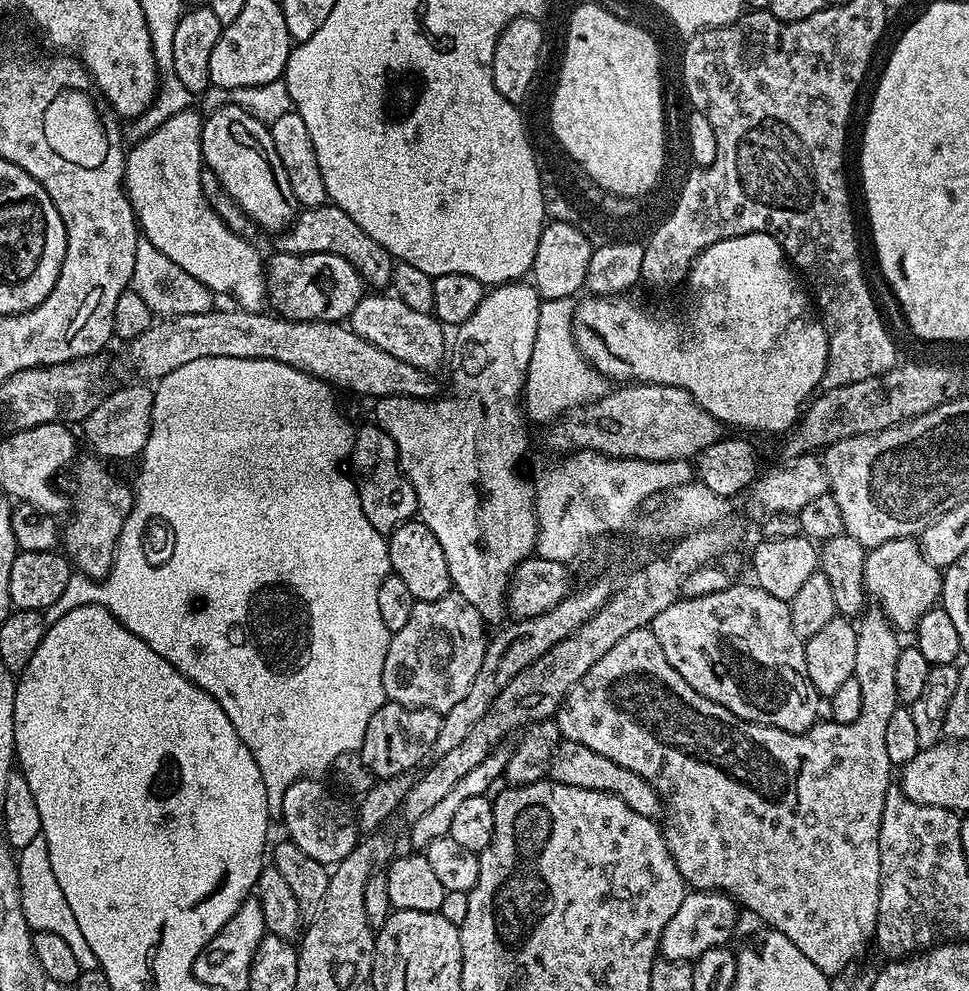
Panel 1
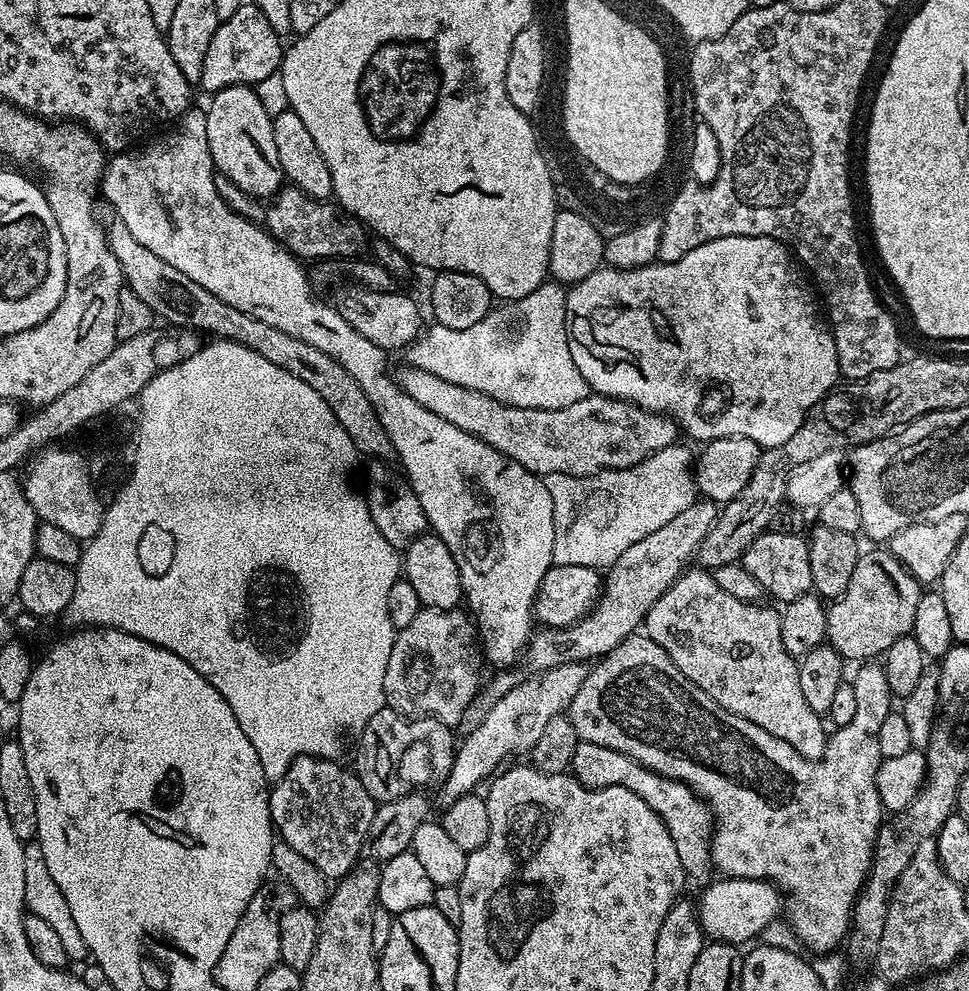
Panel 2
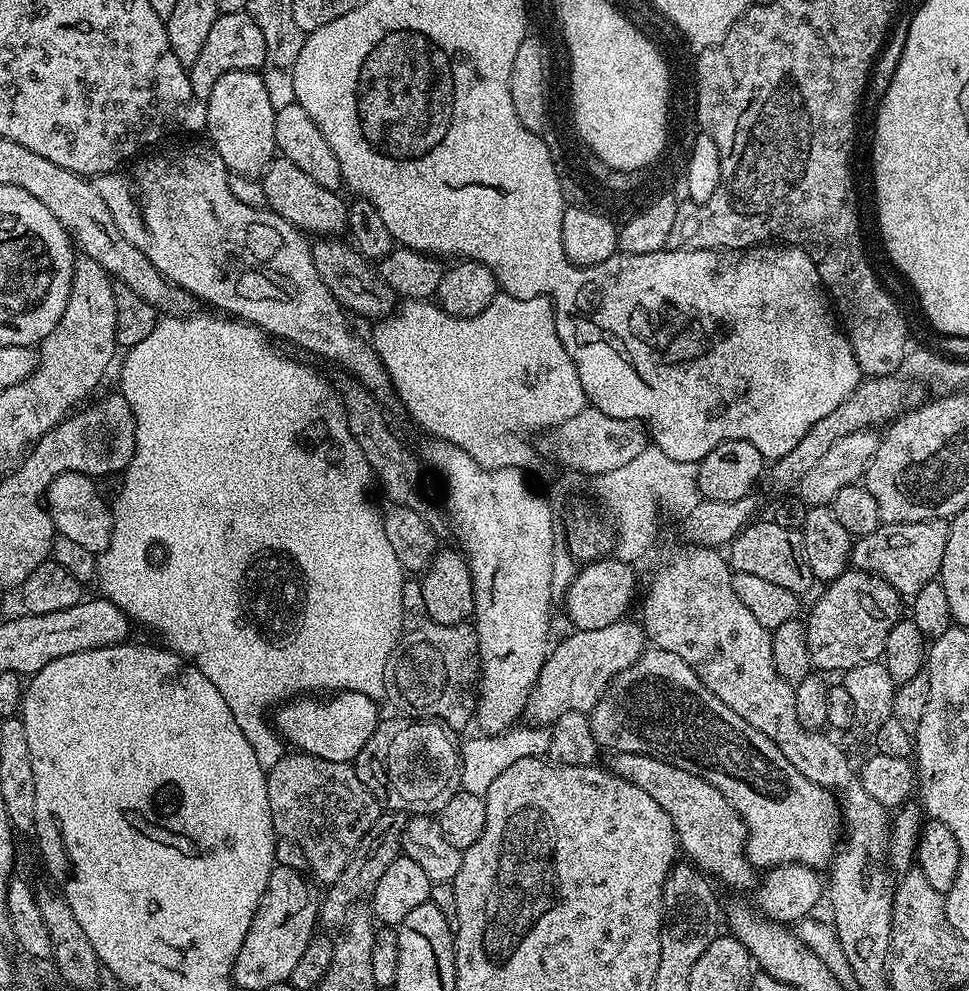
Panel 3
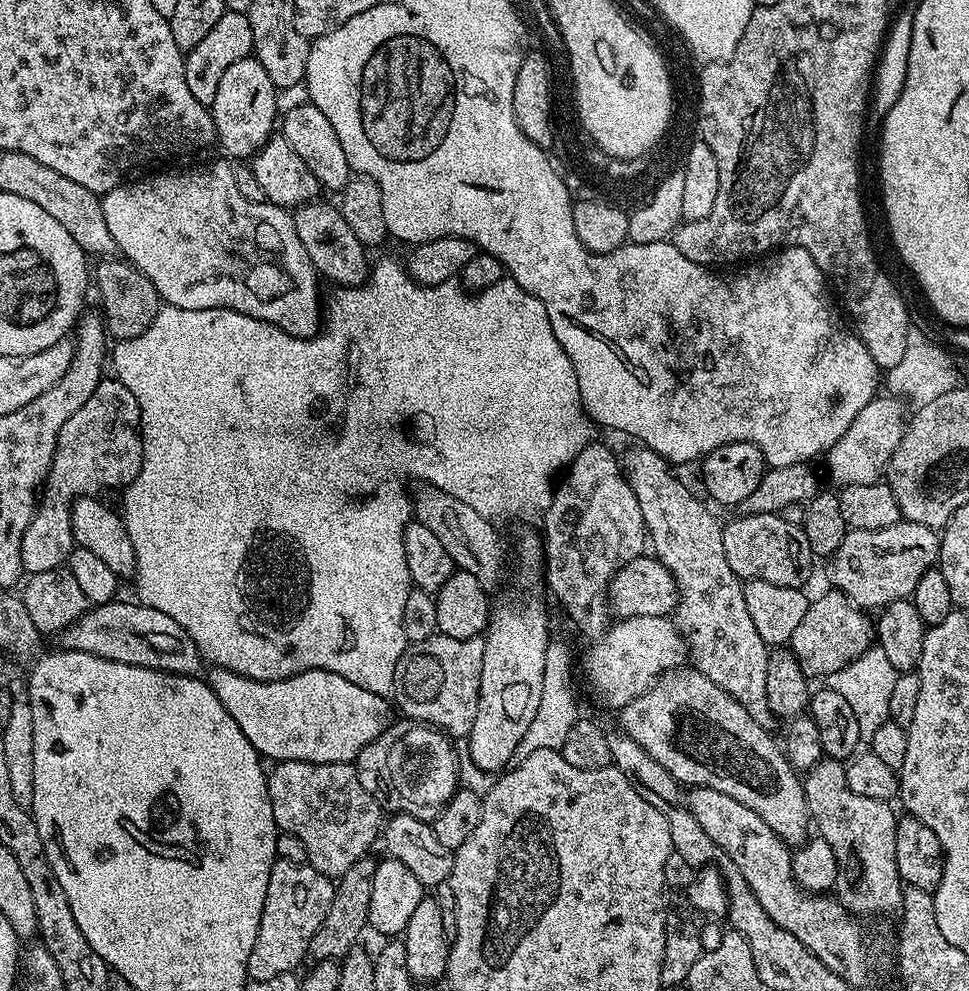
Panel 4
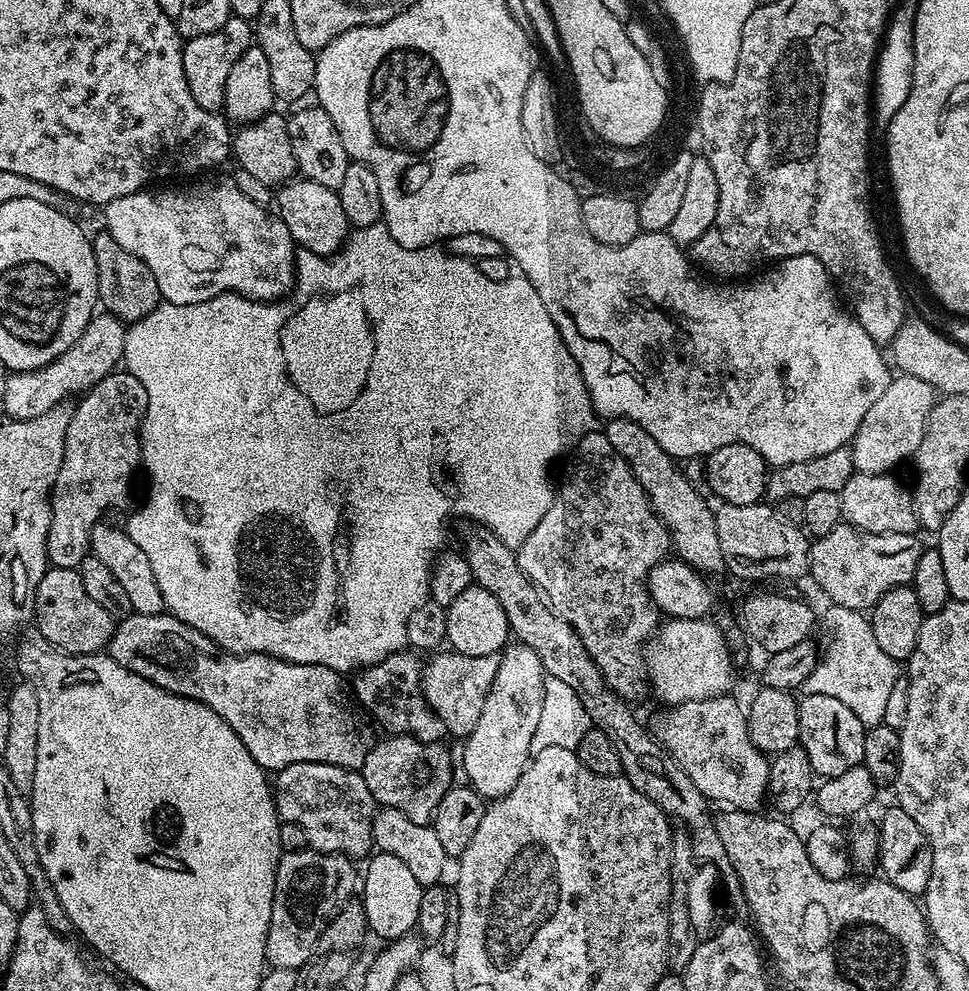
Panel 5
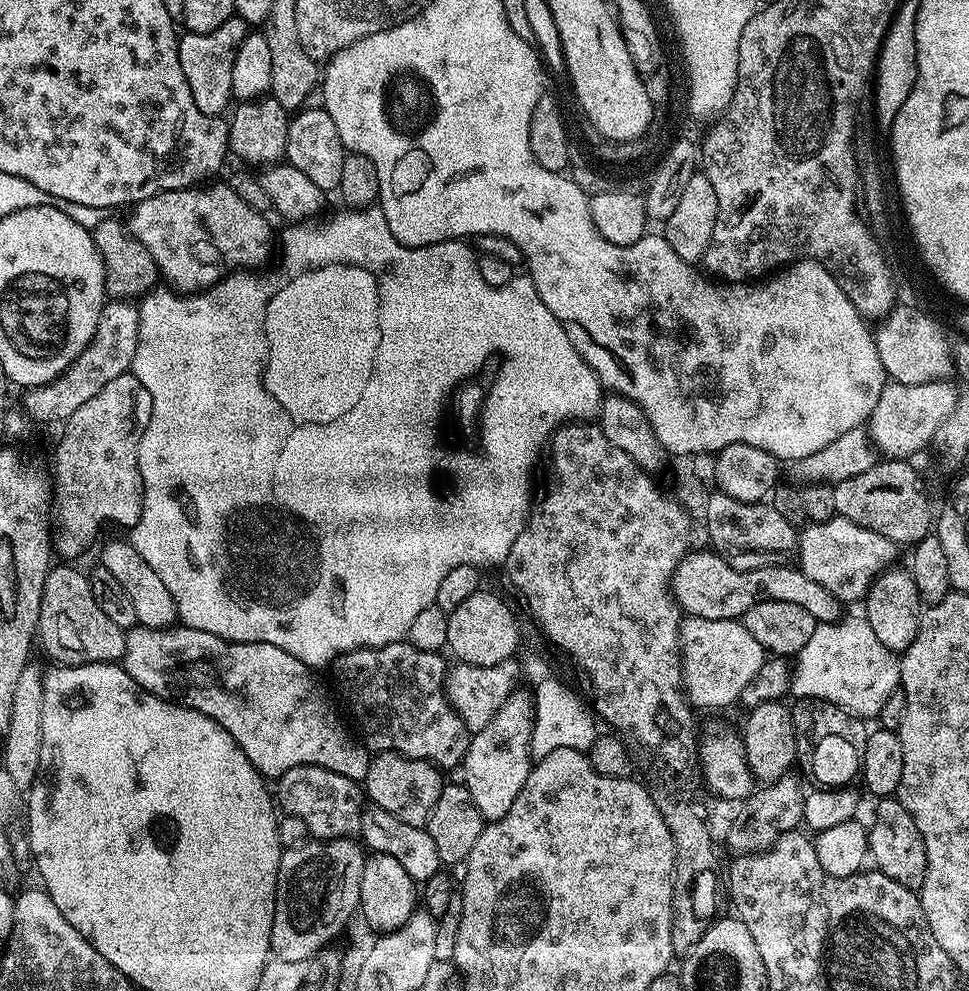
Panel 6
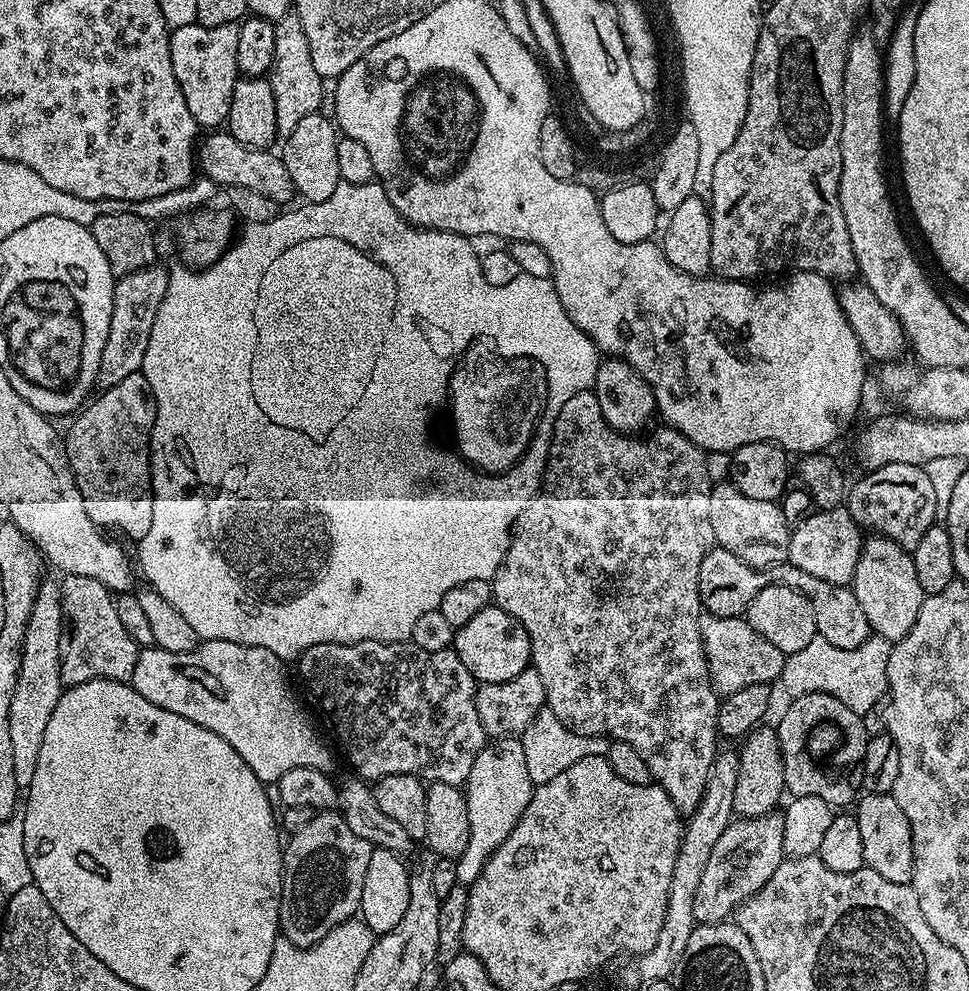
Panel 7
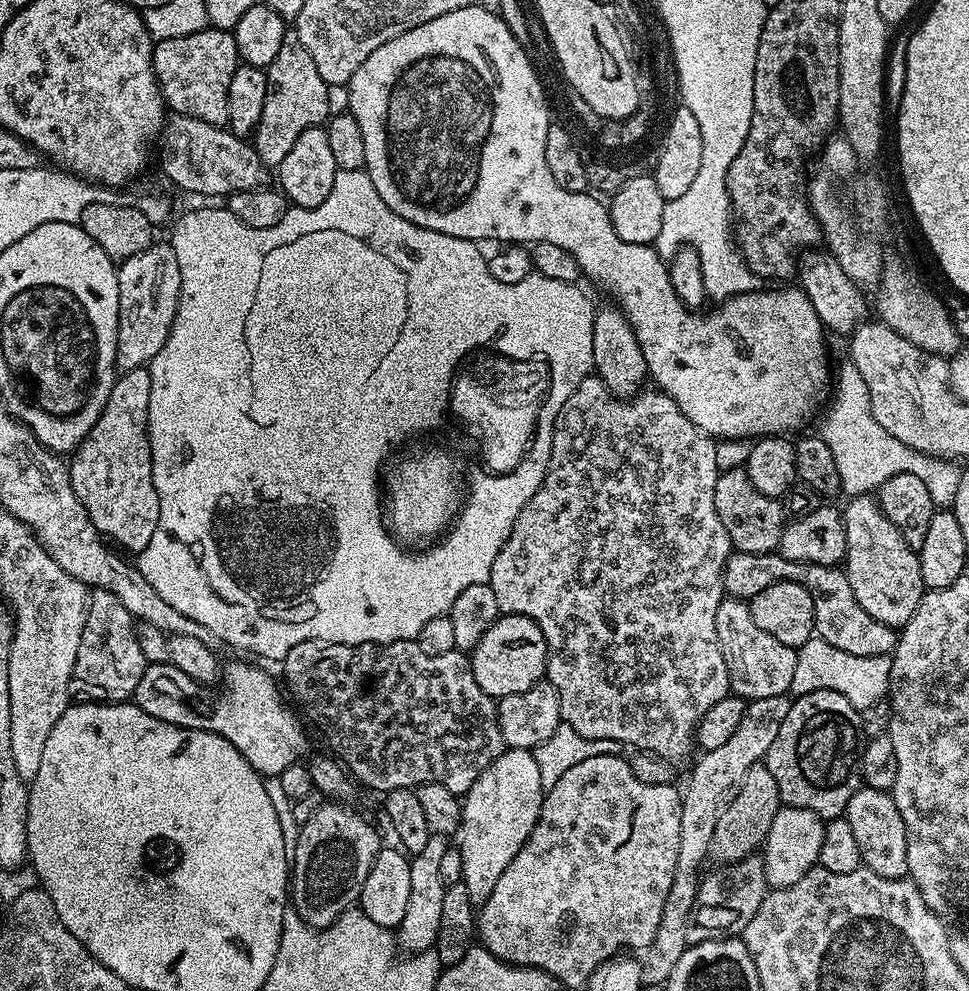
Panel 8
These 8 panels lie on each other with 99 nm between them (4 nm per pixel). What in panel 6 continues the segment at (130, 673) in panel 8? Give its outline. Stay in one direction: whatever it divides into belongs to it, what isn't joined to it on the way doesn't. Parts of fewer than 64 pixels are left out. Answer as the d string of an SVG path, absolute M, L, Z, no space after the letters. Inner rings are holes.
M60 562L49 568L46 574L46 586L42 586L42 606L40 607L40 627L38 629L39 643L44 643L45 650L56 659L55 663L60 666L114 664L123 661L126 650L125 629L119 628L98 606L98 602L94 600L91 579L85 573L83 576L78 569L72 567L76 566Z

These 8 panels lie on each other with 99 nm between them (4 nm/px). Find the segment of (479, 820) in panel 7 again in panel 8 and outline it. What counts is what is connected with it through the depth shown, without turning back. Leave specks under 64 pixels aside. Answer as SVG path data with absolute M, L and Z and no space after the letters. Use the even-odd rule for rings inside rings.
M505 747L504 753L482 770L474 786L463 793L460 828L454 840L462 854L462 882L473 901L485 900L494 890L494 882L502 878L502 870L514 862L514 854L530 838L530 830L534 830L540 817L545 791L535 755L526 748Z

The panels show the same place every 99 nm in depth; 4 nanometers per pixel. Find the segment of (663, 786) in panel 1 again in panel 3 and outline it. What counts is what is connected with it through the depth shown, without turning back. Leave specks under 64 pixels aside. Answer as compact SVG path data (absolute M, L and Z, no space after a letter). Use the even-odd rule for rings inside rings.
M655 646L649 647L629 668L619 672L611 680L603 694L600 695L599 702L594 705L591 712L587 713L587 717L590 722L590 730L594 730L594 738L601 749L608 748L607 750L612 752L637 752L653 756L662 762L670 762L670 766L679 766L681 770L690 770L690 774L698 774L702 778L706 778L706 782L710 782L710 786L722 790L722 794L726 794L730 806L734 806L734 810L743 818L745 826L748 827L748 843L744 845L744 852L753 868L767 870L776 867L777 864L801 864L807 868L824 870L831 865L838 841L842 836L842 813L836 793L831 792L829 788L823 788L810 782L810 778L802 778L802 774L798 774L798 770L794 770L794 766L790 766L790 762L786 762L786 754L782 754L780 747L770 738L766 738L766 734L754 730L754 726L750 726L750 722L738 718L738 714L734 714L734 710L730 710L730 706L726 706L726 702L722 702L716 697L698 678L698 674L694 674L694 670L690 670L690 666L686 666L686 662L682 662L682 658L678 658L678 654L670 654Z

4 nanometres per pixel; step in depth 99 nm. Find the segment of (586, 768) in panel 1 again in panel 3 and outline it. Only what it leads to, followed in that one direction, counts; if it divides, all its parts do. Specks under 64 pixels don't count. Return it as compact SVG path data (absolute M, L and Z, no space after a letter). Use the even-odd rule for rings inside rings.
M612 752L610 758L612 761L606 764L609 772L618 778L626 778L626 782L634 782L638 790L646 790L646 794L650 794L650 798L654 798L666 814L670 814L679 851L683 855L685 852L689 856L685 857L705 876L716 882L721 880L732 888L751 889L757 883L757 869L753 868L744 852L744 845L748 843L748 827L734 806L730 806L722 790L710 786L706 778L690 774L690 770L670 766L670 762L662 762L653 756L637 752Z

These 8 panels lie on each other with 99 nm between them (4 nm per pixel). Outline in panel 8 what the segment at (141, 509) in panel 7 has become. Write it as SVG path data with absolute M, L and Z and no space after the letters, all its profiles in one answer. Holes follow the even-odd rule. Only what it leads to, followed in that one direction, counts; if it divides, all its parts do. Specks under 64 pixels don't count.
M147 367L123 373L110 390L98 422L94 422L90 434L71 453L68 464L74 494L78 494L78 502L82 502L90 522L94 522L101 537L117 540L121 549L129 548L132 554L150 546L150 538L154 538L158 526L158 494L154 490L148 437L149 410Z

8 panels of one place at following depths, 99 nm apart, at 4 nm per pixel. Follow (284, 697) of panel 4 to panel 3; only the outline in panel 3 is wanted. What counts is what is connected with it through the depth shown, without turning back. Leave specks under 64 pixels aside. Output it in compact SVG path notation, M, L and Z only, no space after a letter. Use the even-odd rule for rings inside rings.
M338 692L323 698L304 696L277 707L274 726L282 740L307 756L326 758L326 762L352 764L362 746L370 742L370 734L374 734L382 719L382 713L376 708L379 708L377 701L357 692Z

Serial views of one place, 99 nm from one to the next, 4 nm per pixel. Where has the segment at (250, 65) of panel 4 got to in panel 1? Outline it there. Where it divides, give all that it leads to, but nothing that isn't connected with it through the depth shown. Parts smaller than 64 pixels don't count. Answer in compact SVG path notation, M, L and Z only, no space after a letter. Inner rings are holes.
M234 104L222 105L207 113L203 125L200 145L204 162L218 174L218 182L222 182L226 194L230 194L265 233L283 232L297 215L298 205L294 190L290 190L286 170L282 170L278 150L274 150L271 127Z

